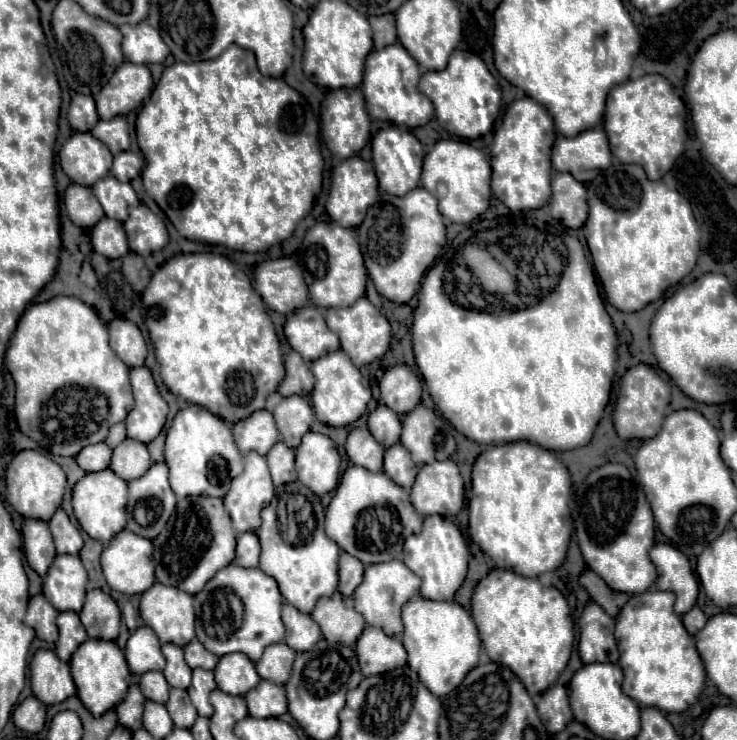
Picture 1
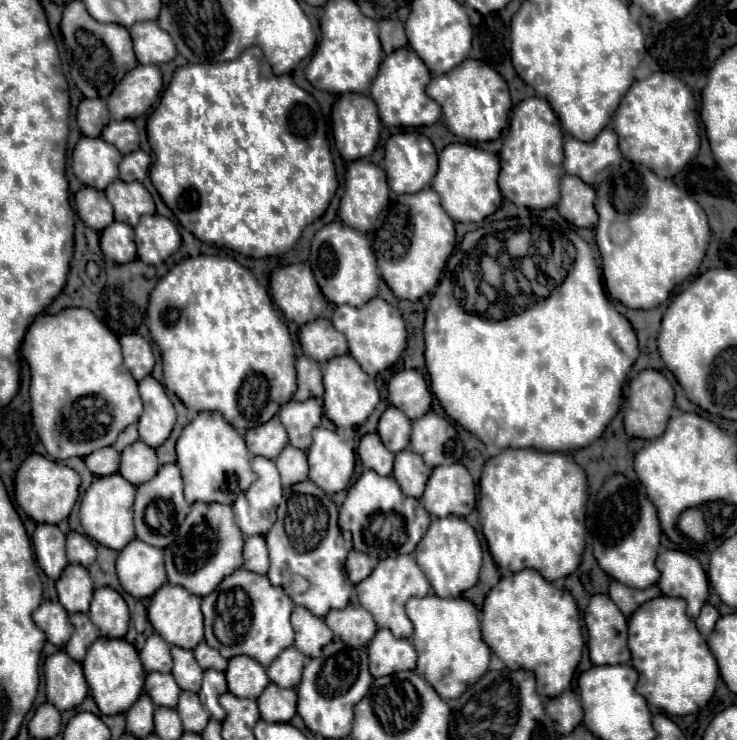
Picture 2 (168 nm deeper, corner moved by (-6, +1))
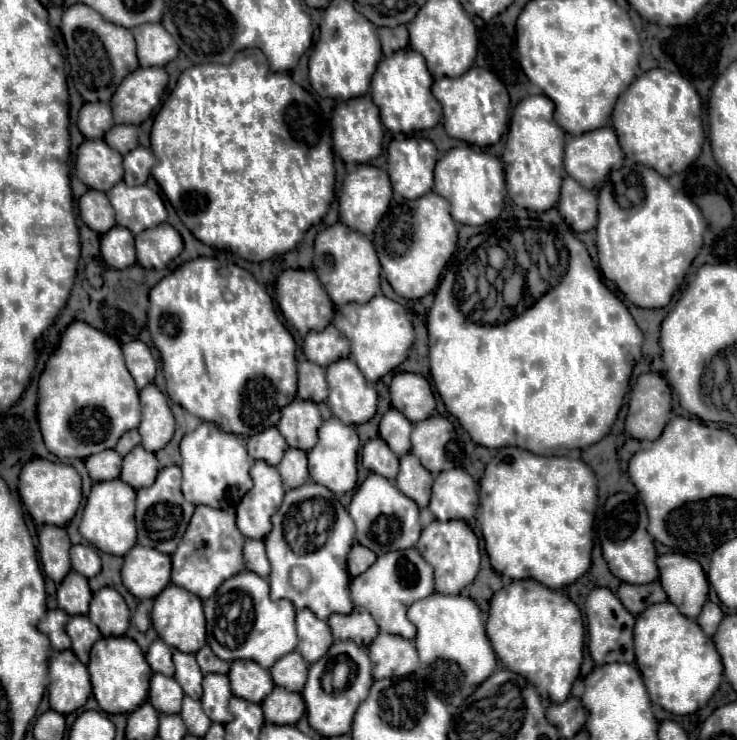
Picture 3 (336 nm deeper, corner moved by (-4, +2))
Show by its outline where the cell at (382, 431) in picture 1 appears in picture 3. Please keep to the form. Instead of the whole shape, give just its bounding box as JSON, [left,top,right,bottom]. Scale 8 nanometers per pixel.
[380,408,412,456]

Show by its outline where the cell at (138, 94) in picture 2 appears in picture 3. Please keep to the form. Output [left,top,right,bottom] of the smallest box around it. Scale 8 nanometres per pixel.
[112,68,168,124]

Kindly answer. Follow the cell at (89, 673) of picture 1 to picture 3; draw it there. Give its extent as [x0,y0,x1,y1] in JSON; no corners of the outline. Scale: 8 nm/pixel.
[88,638,150,714]

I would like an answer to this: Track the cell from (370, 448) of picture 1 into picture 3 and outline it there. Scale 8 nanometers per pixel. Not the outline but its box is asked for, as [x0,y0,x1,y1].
[362,438,398,480]

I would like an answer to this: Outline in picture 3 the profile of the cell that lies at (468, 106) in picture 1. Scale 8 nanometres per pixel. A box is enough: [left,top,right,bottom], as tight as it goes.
[432,68,510,146]

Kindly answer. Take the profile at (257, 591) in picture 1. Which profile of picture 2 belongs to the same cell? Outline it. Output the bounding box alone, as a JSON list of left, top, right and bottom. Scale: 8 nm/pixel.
[202,567,294,667]

